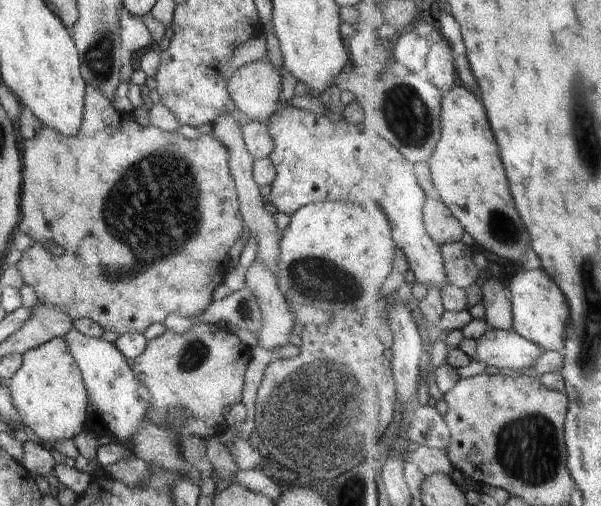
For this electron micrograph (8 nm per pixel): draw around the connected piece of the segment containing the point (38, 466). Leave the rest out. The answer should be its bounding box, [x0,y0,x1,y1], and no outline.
[20,437,62,490]

